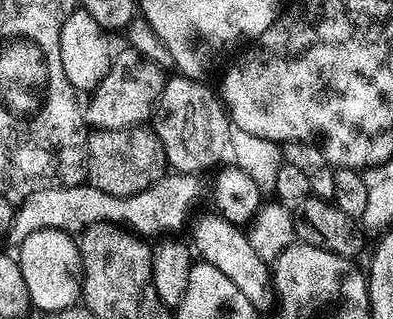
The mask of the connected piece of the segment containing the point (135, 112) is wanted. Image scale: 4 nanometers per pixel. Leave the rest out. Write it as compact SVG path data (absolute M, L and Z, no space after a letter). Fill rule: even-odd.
M123 47L118 54L114 54L108 73L101 83L96 86L94 92L90 94L91 102L86 102L85 116L88 126L95 129L129 129L132 125L143 125L152 120L155 105L159 101L159 96L163 90L165 71L155 61L150 61L145 55L141 55L136 49Z

